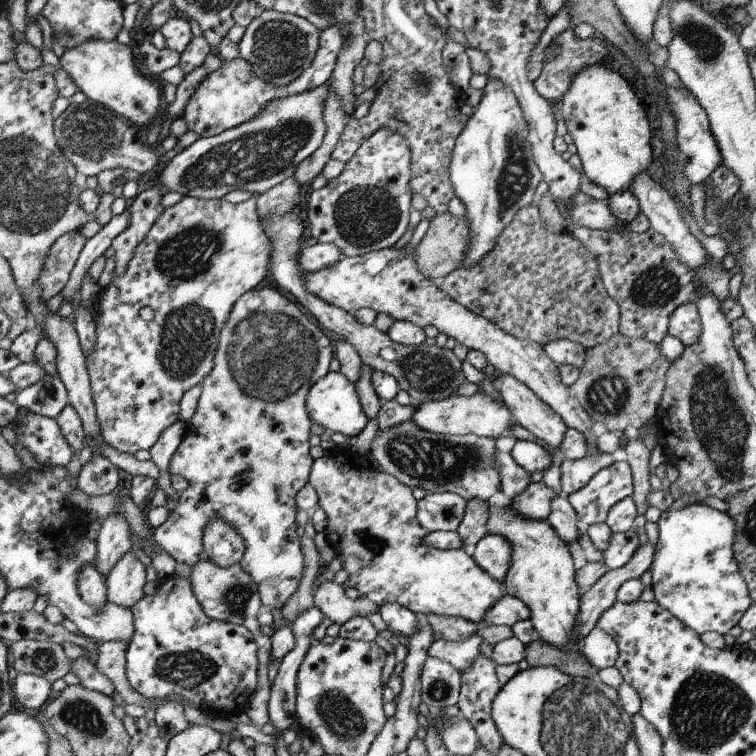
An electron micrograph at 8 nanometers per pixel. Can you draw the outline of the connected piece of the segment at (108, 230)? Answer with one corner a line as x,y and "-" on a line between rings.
127,208
122,214
113,216
106,226
103,226
97,234
93,234
91,238
86,240
84,250
81,251
81,256
72,270
69,282
61,291
63,303
64,301
71,302
71,296
78,292
86,272
97,259
103,256
106,249
111,246
112,241
127,229
129,218
130,211

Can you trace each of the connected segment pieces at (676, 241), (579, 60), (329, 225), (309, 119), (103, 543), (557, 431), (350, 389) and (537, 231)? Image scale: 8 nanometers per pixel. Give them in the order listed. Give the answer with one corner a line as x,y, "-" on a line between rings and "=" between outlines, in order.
646,171
638,173
632,184
629,186
630,192
638,199
639,210
643,212
650,221
650,226
661,232
667,241
674,247
679,259
687,264
691,269
699,269
704,263
708,263
709,256
702,243
690,233
687,224
684,223
678,211
677,197
669,193
666,188
662,188
660,183
656,183
=
572,28
561,32
554,40
559,46
558,52
552,56
549,62
544,60
540,76
533,81
536,92
546,100
552,99
554,102
560,102
563,94
568,90
573,76
577,75
577,72
580,71
581,68
589,67
594,63
609,62
610,54
607,52
602,41
602,36
601,39
596,36
586,39
577,38
=
381,128
371,134
354,153
349,161
345,162
342,174
327,185
315,190
308,198
307,227
311,236
317,242
335,244
344,257
365,255
370,251
384,250
393,247
398,239
406,232
409,223
409,214
412,210
410,202
413,198
411,189
411,152
407,140
397,132
=
330,84
290,98
273,100
254,120
225,130
211,137
202,137
165,162
157,171
160,190
178,191
184,197
221,199
230,197
233,190
248,190
259,195
270,190
285,178
292,177
296,167
323,143
326,127
322,118
323,100
=
115,511
100,522
101,528
96,541
98,556
95,567
106,578
114,565
134,546
131,526
124,518
124,513
=
502,373
499,378
496,378
500,384
500,396
502,402
510,409
512,418
517,424
526,428
540,440
544,440
548,446
559,450
562,439
565,438
568,430
566,423
546,404
540,400
534,392
532,392
525,384
522,384
515,376
508,373
=
340,371
330,372
324,379
318,381
310,390
305,405
312,422
334,434
340,432
351,440
364,430
369,421
360,402
355,384
351,383
=
530,205
526,209
521,208
513,218
513,221
500,233
498,242
494,245
494,248
477,265
471,269
458,268
452,271
449,275
439,280
438,287
447,297
459,302
464,308
471,310
474,314
490,320
490,322
493,322
506,334
512,335
520,340
526,339
534,344
541,344
542,346
554,341
568,339
578,342
585,349
589,349
596,345
601,345
604,341
610,340
612,335
619,332
619,306
608,296
606,287
601,279
601,274
599,273
596,257
570,231
564,233
553,233
549,231
545,227
545,223
541,220
539,207
537,206

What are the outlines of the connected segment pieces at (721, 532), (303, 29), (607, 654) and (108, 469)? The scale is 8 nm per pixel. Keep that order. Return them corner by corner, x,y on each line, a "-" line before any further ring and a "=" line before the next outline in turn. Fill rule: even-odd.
696,502
687,505
684,510
664,511
657,524
659,536
653,546
655,553
649,568
655,601
699,635
714,631
724,637
730,628
739,624
744,613
752,606
745,578
740,574
739,564
734,558
734,520
727,512
=
261,10
247,26
239,42
240,54
253,65
253,71
260,79
277,85
292,82
309,66
319,49
320,31
309,20
290,13
=
598,626
584,638
581,648
580,654
598,670
613,667
618,660
619,651
616,640
=
94,455
88,463
80,469
77,476
77,488
85,492
88,497
99,497
110,494
120,488
118,467
115,467
106,457

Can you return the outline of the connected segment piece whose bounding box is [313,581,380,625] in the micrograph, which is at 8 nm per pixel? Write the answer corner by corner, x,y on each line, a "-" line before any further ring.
322,581
318,584
318,588
313,592
315,606
324,614
328,616
334,624
344,625
355,616
366,617
369,614
378,613
380,607
374,604
372,600
365,597
359,598
356,594
347,592
343,586
337,584
335,581

